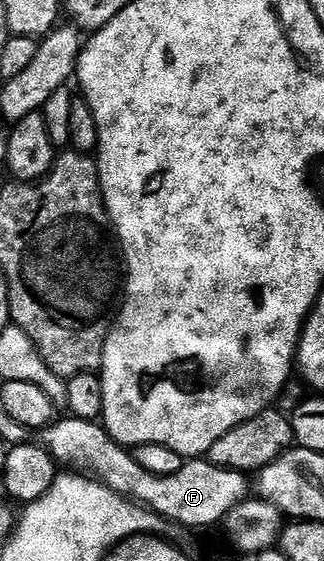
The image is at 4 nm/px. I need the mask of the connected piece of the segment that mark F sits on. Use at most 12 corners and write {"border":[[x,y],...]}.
{"border":[[99,422],[38,431],[60,467],[171,522],[220,525],[248,475],[187,460],[157,476]]}

